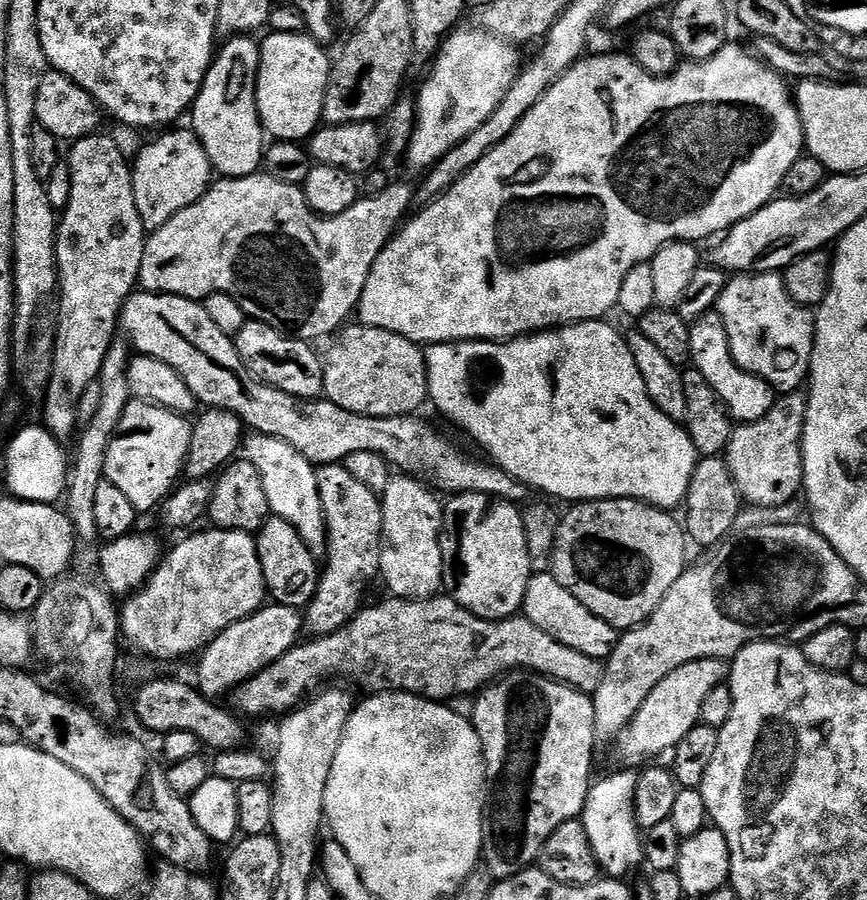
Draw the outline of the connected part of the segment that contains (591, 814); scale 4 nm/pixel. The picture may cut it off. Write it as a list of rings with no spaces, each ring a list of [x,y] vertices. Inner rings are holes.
[[[622,768],[612,776],[595,781],[588,789],[586,806],[580,815],[597,865],[612,878],[627,877],[626,874],[644,864],[643,837],[634,806],[638,776],[635,769]]]

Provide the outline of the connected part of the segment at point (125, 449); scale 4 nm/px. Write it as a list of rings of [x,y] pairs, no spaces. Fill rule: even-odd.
[[[133,399],[126,406],[120,425],[116,427],[116,435],[106,450],[104,479],[122,490],[122,495],[134,505],[136,513],[152,512],[155,508],[157,511],[177,487],[181,479],[179,476],[182,476],[188,463],[188,452],[192,448],[192,424],[184,420],[187,419],[181,413],[160,408],[157,404],[148,404],[145,400]]]

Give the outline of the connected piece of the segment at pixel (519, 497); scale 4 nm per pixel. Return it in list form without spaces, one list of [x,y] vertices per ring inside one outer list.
[[[133,291],[124,301],[120,310],[118,328],[125,332],[127,343],[139,355],[158,358],[158,362],[166,362],[190,386],[197,401],[208,408],[221,408],[234,415],[244,423],[245,429],[261,436],[273,436],[298,450],[314,466],[321,464],[339,464],[350,454],[368,451],[370,454],[382,454],[389,464],[401,473],[423,478],[433,489],[441,493],[459,494],[461,492],[477,492],[487,496],[499,496],[501,500],[524,502],[529,499],[530,490],[522,482],[518,482],[501,468],[483,459],[471,460],[464,452],[459,452],[444,436],[439,436],[428,424],[423,424],[415,415],[411,416],[363,416],[350,410],[342,410],[342,406],[334,406],[327,398],[303,400],[294,394],[286,394],[286,390],[278,390],[274,386],[262,383],[249,372],[248,367],[236,349],[233,337],[222,334],[214,322],[210,322],[210,314],[206,314],[203,303],[187,300],[184,296],[166,296],[158,292]]]

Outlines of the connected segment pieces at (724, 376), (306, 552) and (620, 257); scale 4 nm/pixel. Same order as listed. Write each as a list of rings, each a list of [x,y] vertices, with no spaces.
[[[713,310],[707,312],[702,318],[691,321],[690,324],[690,364],[697,368],[714,386],[714,394],[722,398],[722,402],[728,407],[728,413],[733,421],[740,424],[758,422],[758,418],[766,418],[766,414],[778,399],[777,393],[762,378],[742,370],[734,362],[730,354],[730,342],[726,334],[726,326],[722,322],[719,312]]]
[[[277,516],[265,522],[259,532],[255,533],[258,562],[262,562],[262,574],[268,587],[268,596],[275,603],[301,610],[307,609],[308,603],[314,598],[316,587],[320,585],[321,565],[318,558],[302,538],[294,526]]]
[[[728,42],[710,59],[681,63],[669,76],[646,74],[646,70],[635,64],[628,54],[592,55],[585,55],[565,76],[558,78],[554,86],[550,86],[548,93],[533,106],[530,114],[518,122],[514,134],[510,134],[506,142],[494,146],[486,158],[475,164],[451,190],[424,206],[416,217],[413,215],[397,231],[382,254],[378,254],[370,270],[370,278],[366,278],[360,305],[355,311],[363,327],[390,330],[402,338],[413,340],[419,346],[427,346],[455,344],[462,340],[503,342],[565,324],[607,317],[607,312],[617,307],[622,281],[626,279],[626,274],[630,274],[630,270],[634,270],[634,266],[649,263],[662,246],[672,244],[675,240],[701,242],[707,236],[719,237],[739,220],[772,203],[781,191],[786,170],[790,170],[790,166],[794,166],[794,162],[798,162],[805,151],[804,127],[789,81],[764,65],[747,47],[739,48],[734,42]]]

